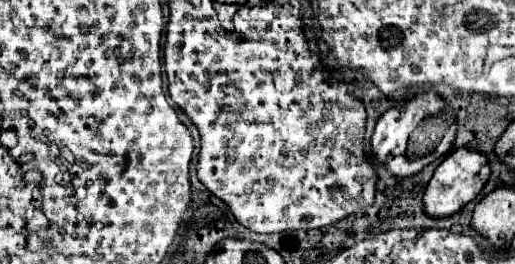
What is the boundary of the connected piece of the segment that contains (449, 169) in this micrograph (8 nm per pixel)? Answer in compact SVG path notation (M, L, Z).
M458 148L450 152L444 162L434 170L434 176L430 178L426 192L424 192L424 214L430 218L448 218L456 214L460 208L464 208L468 202L472 202L480 190L484 188L486 180L490 176L490 166L486 162L486 156L482 156L476 150Z

